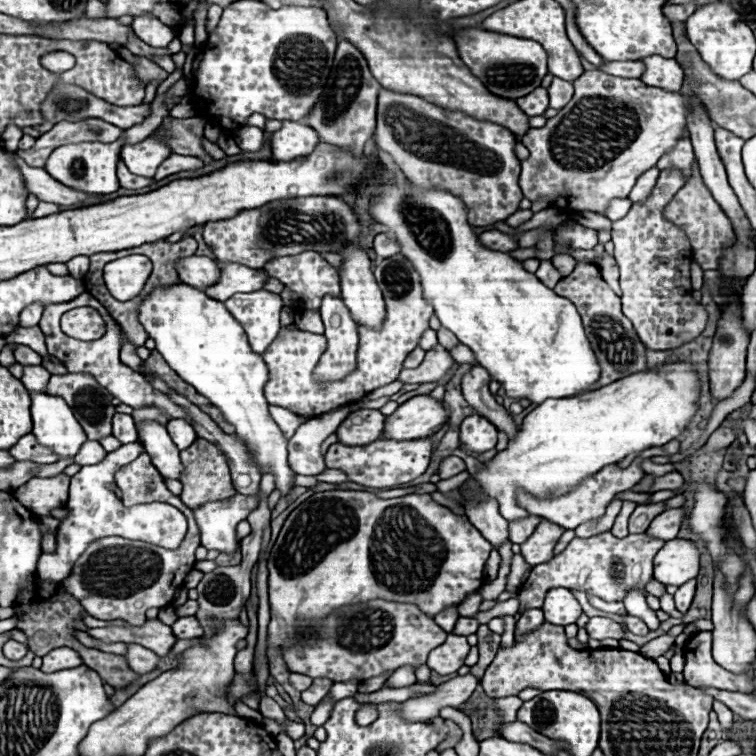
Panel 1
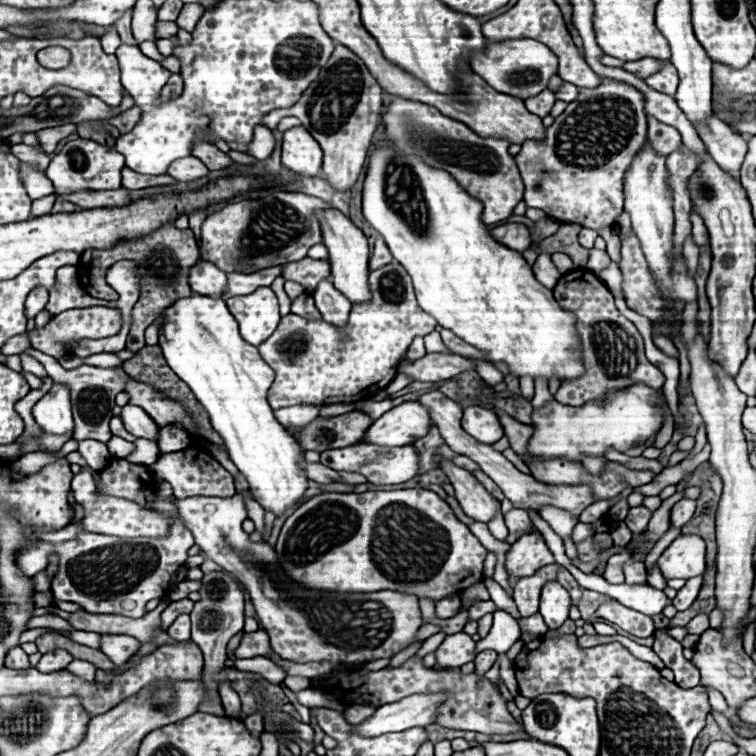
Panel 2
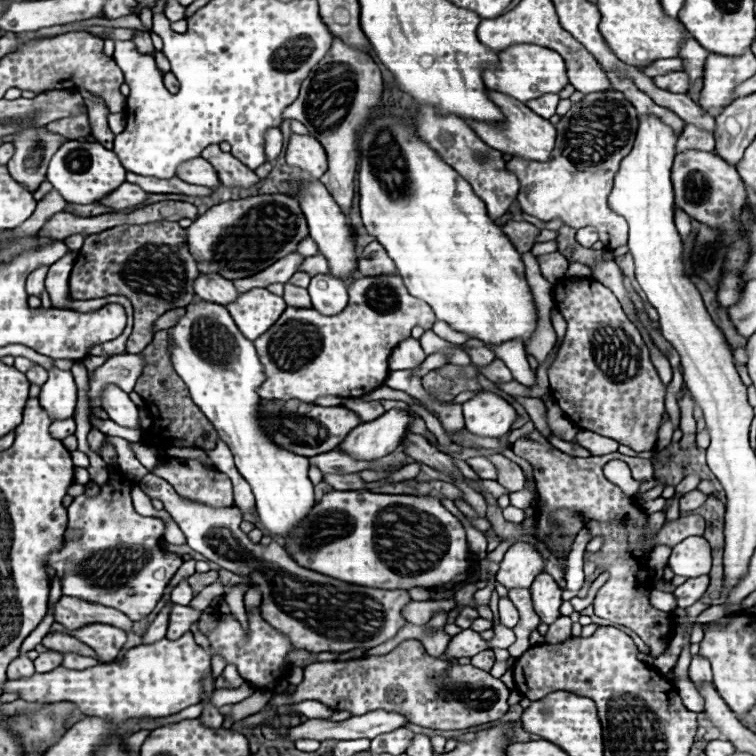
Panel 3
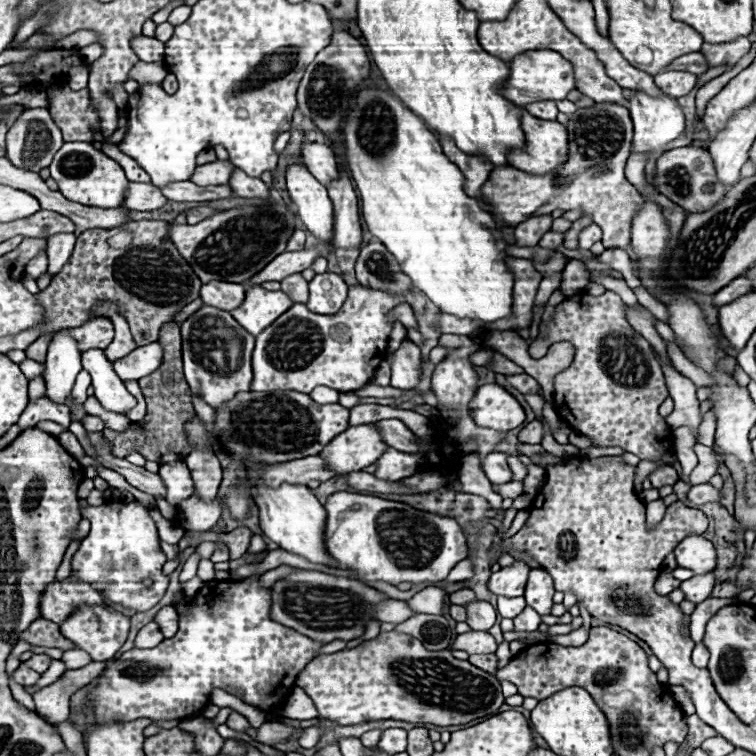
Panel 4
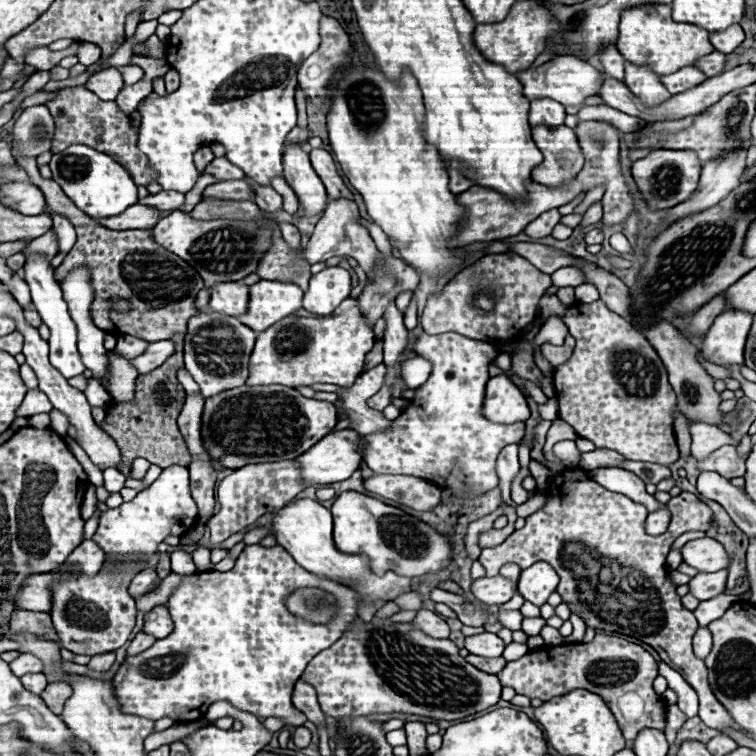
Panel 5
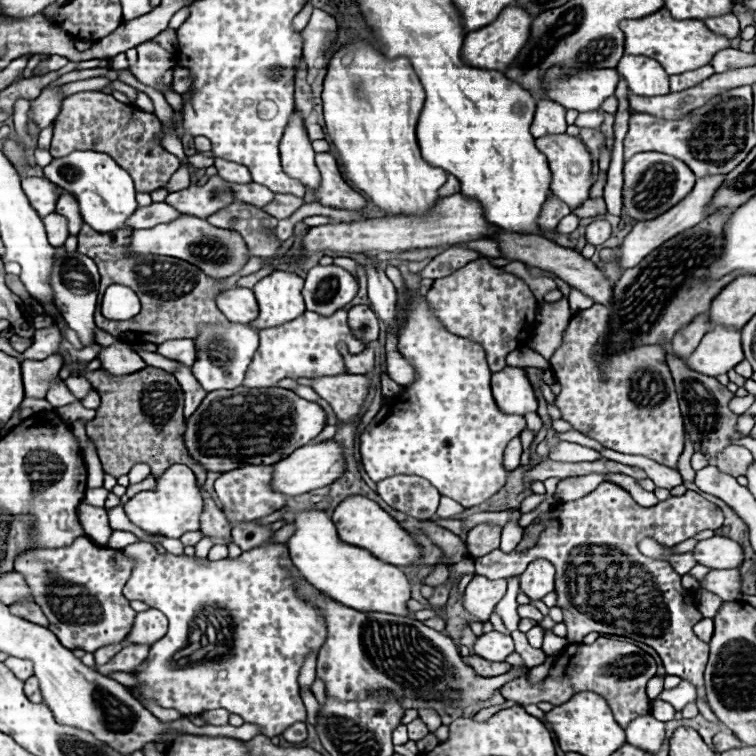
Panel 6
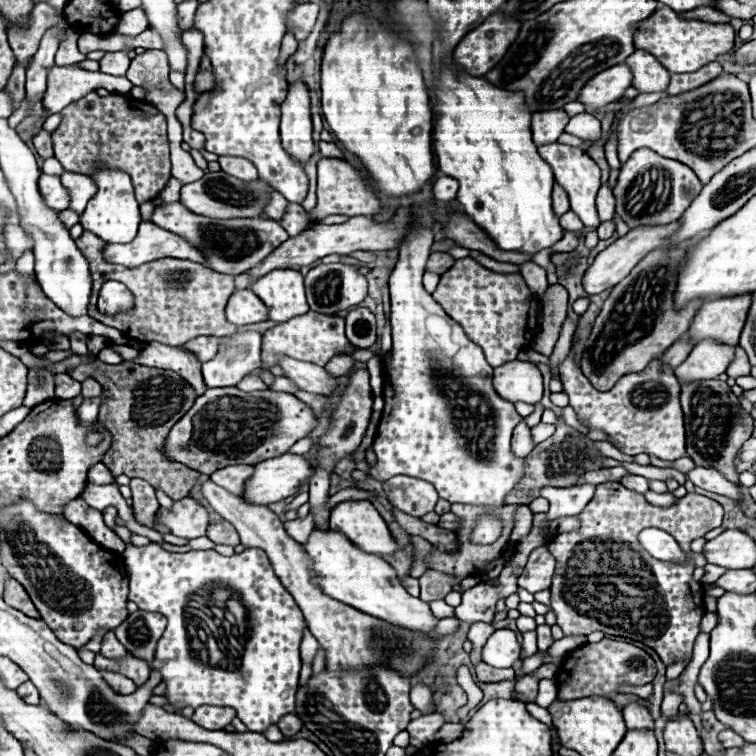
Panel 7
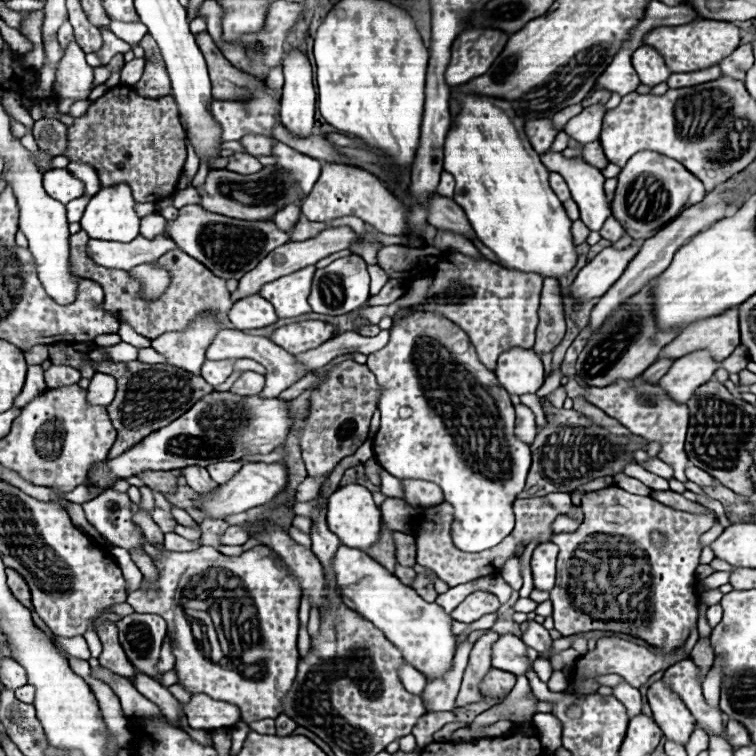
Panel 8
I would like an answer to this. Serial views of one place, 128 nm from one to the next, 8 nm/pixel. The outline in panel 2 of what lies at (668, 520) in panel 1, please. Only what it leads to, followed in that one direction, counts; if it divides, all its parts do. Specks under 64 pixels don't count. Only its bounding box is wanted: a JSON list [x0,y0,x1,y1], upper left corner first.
[670,500,696,528]

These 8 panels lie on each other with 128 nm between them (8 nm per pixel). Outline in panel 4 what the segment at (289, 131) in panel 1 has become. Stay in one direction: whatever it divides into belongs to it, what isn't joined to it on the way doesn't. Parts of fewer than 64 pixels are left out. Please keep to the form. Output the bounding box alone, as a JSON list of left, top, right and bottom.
[300,142,338,184]

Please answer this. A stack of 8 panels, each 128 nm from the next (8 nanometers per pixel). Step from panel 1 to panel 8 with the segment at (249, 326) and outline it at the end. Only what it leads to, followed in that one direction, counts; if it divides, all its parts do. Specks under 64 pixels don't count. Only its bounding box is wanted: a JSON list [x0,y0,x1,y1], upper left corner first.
[260,268,316,318]

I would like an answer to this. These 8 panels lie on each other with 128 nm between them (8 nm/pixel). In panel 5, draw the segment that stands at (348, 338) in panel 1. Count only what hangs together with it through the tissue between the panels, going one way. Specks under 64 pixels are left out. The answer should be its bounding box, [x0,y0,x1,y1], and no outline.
[302,266,352,316]

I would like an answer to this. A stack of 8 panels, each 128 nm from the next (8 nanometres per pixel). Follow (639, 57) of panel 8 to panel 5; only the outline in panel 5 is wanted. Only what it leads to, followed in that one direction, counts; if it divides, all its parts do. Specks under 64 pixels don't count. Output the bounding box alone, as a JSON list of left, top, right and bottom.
[624,62,672,106]

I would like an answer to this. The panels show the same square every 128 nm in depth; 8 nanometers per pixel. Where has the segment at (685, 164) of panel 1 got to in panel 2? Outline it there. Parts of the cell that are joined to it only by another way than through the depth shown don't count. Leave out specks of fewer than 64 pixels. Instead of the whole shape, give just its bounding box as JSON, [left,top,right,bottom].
[648,116,682,156]

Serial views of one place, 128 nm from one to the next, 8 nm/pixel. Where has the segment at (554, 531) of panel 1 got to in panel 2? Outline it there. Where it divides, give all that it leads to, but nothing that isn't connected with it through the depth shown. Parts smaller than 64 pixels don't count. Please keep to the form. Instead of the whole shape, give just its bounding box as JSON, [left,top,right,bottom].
[506,532,554,576]

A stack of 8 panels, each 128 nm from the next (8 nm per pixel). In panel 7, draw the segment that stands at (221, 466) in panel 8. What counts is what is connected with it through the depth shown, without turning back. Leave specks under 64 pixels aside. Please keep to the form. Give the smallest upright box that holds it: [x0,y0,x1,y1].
[210,464,252,496]

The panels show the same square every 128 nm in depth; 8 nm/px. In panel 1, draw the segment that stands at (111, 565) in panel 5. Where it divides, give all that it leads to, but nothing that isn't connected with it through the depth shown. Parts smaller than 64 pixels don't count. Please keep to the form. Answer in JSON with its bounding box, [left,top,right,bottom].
[124,644,160,674]

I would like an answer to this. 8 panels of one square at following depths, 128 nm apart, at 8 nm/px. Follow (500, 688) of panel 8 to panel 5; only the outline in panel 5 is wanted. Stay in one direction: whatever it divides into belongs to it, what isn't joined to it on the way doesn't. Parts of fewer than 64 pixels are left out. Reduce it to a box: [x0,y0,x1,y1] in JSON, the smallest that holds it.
[466,654,506,674]

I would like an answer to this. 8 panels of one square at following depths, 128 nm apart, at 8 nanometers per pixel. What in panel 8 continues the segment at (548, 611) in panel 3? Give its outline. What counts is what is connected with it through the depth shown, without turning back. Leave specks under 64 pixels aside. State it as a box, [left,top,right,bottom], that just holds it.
[532,542,558,590]

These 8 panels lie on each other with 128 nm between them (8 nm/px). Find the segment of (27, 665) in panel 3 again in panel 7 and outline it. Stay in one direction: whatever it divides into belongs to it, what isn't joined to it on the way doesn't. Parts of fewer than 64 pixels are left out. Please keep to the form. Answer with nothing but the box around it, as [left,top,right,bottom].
[16,680,40,704]

